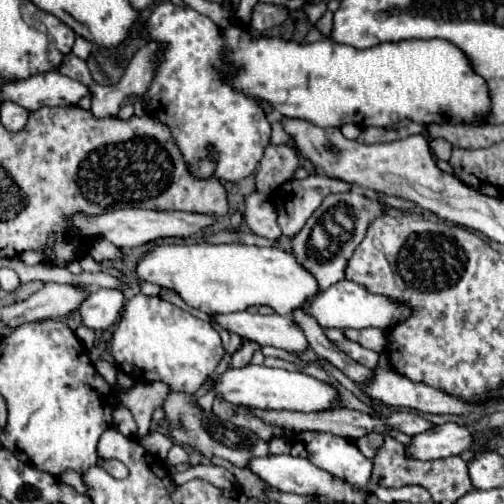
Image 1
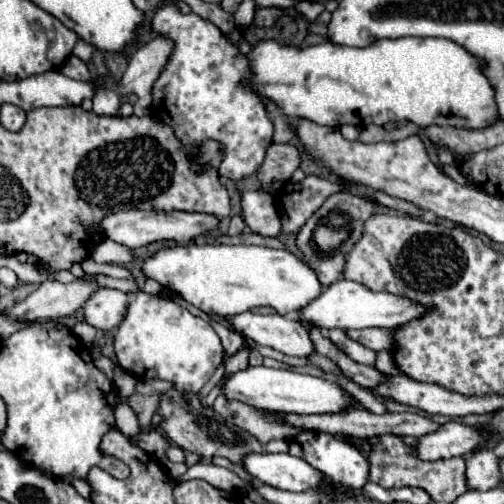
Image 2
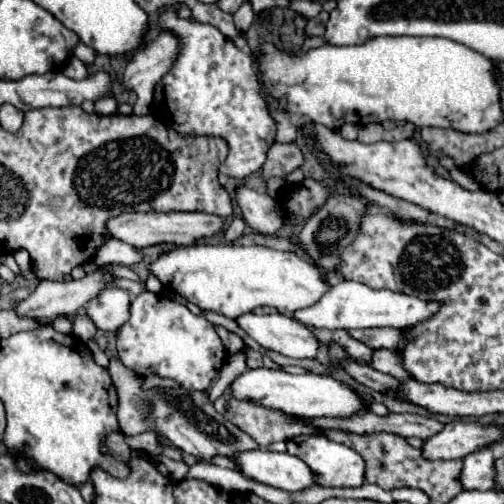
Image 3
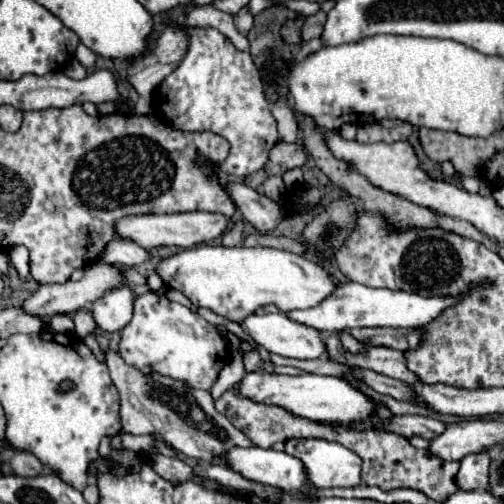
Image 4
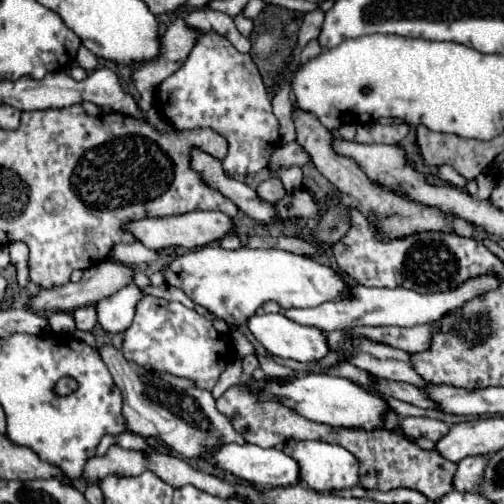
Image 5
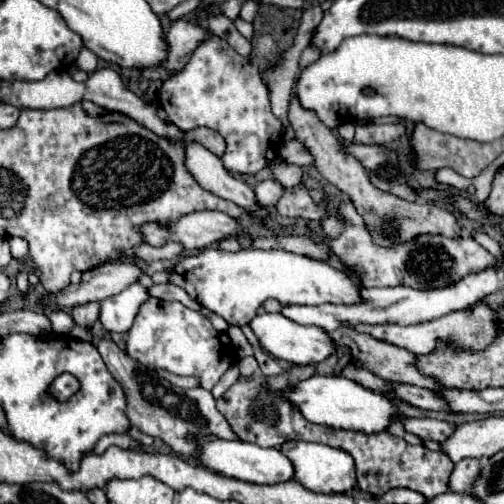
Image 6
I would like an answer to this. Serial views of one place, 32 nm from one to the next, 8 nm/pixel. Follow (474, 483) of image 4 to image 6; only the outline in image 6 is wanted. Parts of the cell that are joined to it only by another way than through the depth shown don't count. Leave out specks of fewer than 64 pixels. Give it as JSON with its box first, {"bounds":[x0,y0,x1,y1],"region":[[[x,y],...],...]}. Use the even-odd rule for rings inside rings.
{"bounds":[448,458,480,492],"region":[[[464,458],[456,462],[448,480],[448,488],[452,492],[466,492],[472,486],[472,480],[476,480],[478,472],[480,472],[480,464],[474,458]]]}

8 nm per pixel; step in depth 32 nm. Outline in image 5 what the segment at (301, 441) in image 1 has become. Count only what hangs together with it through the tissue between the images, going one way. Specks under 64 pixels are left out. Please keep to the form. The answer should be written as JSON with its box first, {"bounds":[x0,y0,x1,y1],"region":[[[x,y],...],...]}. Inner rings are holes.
{"bounds":[284,440,358,492],"region":[[[288,440],[284,444],[284,452],[298,462],[298,476],[300,482],[316,492],[332,492],[332,490],[344,490],[358,484],[358,460],[340,446],[316,442],[316,440]]]}

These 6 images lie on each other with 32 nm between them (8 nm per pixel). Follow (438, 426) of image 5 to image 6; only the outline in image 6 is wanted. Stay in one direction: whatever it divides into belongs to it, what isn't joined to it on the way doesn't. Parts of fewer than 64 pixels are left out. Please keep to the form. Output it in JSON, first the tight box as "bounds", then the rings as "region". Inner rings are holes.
{"bounds":[404,418,456,442],"region":[[[406,418],[404,428],[424,440],[444,442],[452,436],[452,432],[456,430],[456,424],[444,422],[444,420],[432,420],[432,418]]]}

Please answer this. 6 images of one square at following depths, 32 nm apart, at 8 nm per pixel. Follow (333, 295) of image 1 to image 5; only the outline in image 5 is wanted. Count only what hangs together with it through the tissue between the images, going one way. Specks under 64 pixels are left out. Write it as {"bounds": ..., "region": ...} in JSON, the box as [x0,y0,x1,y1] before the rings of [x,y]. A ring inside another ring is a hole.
{"bounds":[282,274,502,332],"region":[[[480,274],[476,278],[468,278],[460,286],[446,290],[446,292],[430,292],[420,294],[408,288],[366,288],[360,284],[352,286],[352,300],[340,300],[340,302],[324,302],[314,308],[288,308],[282,314],[298,324],[316,326],[324,332],[340,330],[340,328],[354,328],[354,326],[416,326],[426,324],[442,318],[444,314],[462,308],[464,304],[472,302],[476,296],[482,296],[490,290],[496,290],[502,284],[502,280],[496,274]]]}

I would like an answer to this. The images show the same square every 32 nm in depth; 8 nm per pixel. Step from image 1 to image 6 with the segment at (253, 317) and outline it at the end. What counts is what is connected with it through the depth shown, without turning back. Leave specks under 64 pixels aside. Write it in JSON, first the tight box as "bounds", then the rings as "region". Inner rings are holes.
{"bounds":[250,314,338,366],"region":[[[258,314],[250,322],[250,328],[254,330],[262,348],[266,352],[270,352],[274,358],[284,360],[284,362],[292,362],[292,364],[300,364],[300,366],[306,366],[306,364],[316,366],[318,362],[324,362],[334,352],[338,352],[338,344],[332,340],[332,336],[326,330],[322,330],[318,326],[296,324],[282,314]]]}

